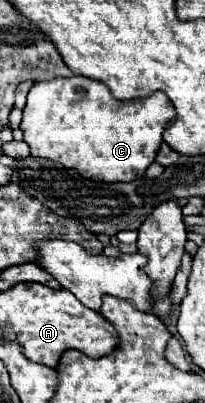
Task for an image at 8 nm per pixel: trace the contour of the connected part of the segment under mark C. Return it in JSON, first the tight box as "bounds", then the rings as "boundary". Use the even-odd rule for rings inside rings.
{"bounds":[20,76,176,182],"boundary":[[[72,76],[42,80],[32,86],[24,106],[20,130],[24,132],[24,142],[30,146],[32,156],[60,162],[64,168],[74,168],[80,176],[92,178],[96,182],[132,182],[144,176],[146,168],[154,162],[162,144],[164,128],[168,128],[172,120],[176,120],[176,110],[162,92],[142,100],[116,102],[106,84],[86,76]]]}

